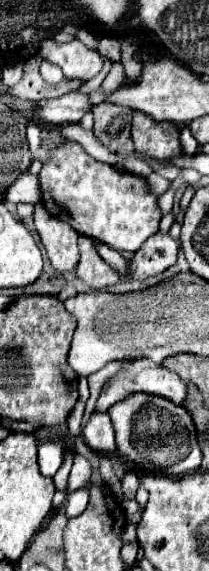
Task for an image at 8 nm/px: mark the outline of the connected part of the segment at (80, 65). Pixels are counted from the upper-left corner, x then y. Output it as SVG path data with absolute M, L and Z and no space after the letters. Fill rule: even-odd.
M78 39L56 45L56 65L64 71L64 77L94 77L100 73L102 63L102 55Z

